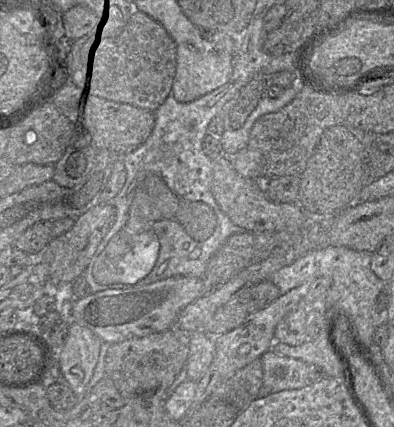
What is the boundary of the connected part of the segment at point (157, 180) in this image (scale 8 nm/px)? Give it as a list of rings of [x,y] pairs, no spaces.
[[[222,87],[188,103],[177,101],[171,94],[154,113],[155,124],[150,136],[135,150],[122,157],[126,182],[111,201],[116,219],[102,239],[89,265],[83,272],[93,293],[107,289],[126,290],[175,276],[201,278],[212,256],[234,234],[245,232],[220,209],[213,193],[213,160],[203,151],[203,139],[210,121],[224,105],[234,99]]]

